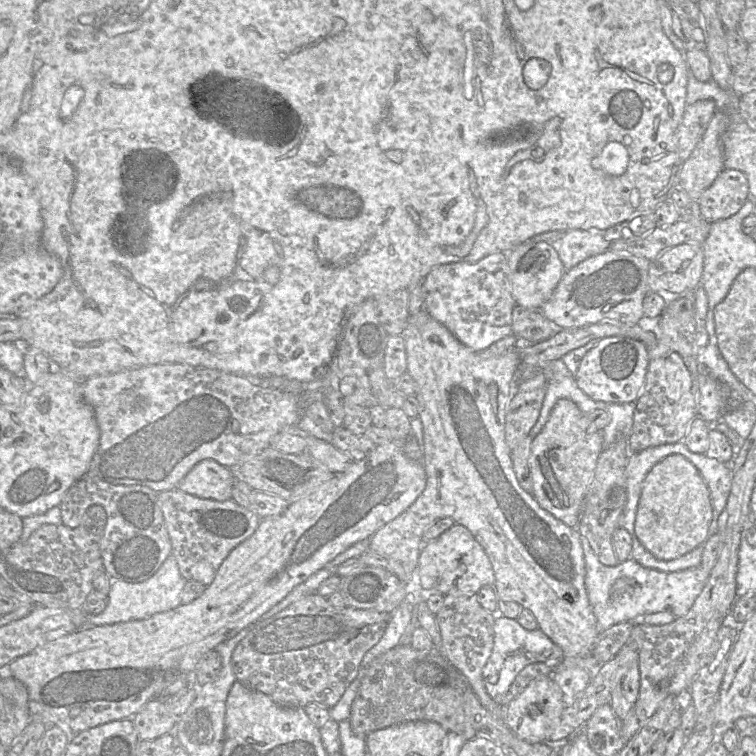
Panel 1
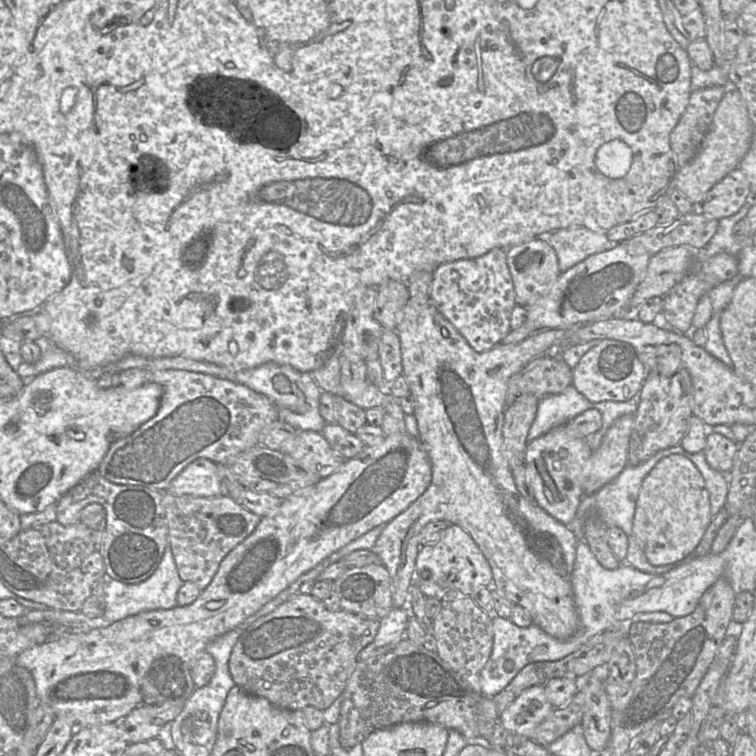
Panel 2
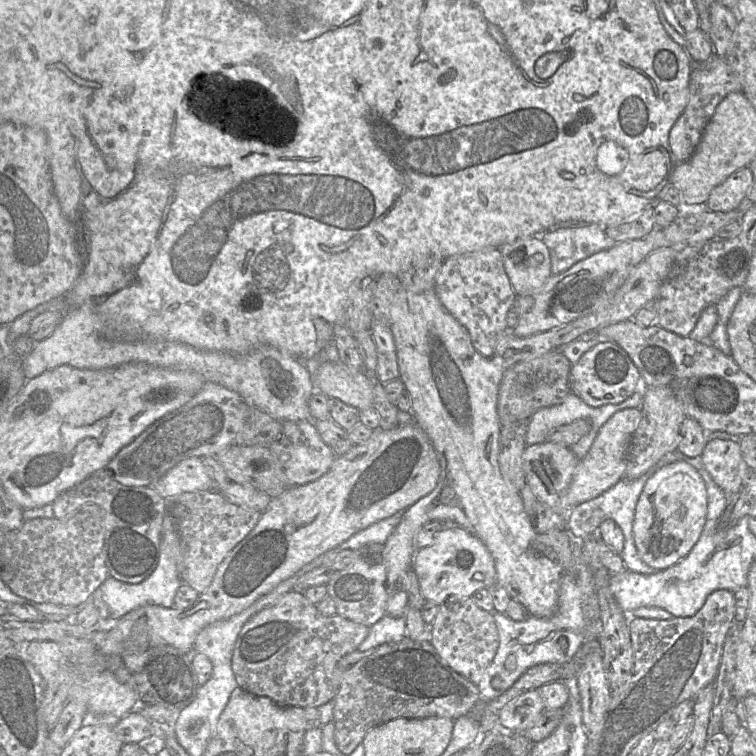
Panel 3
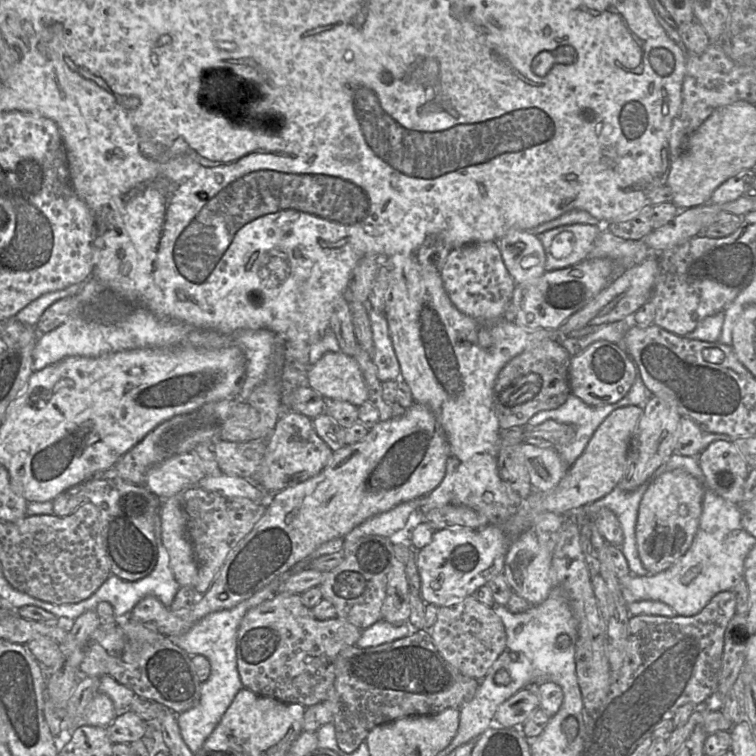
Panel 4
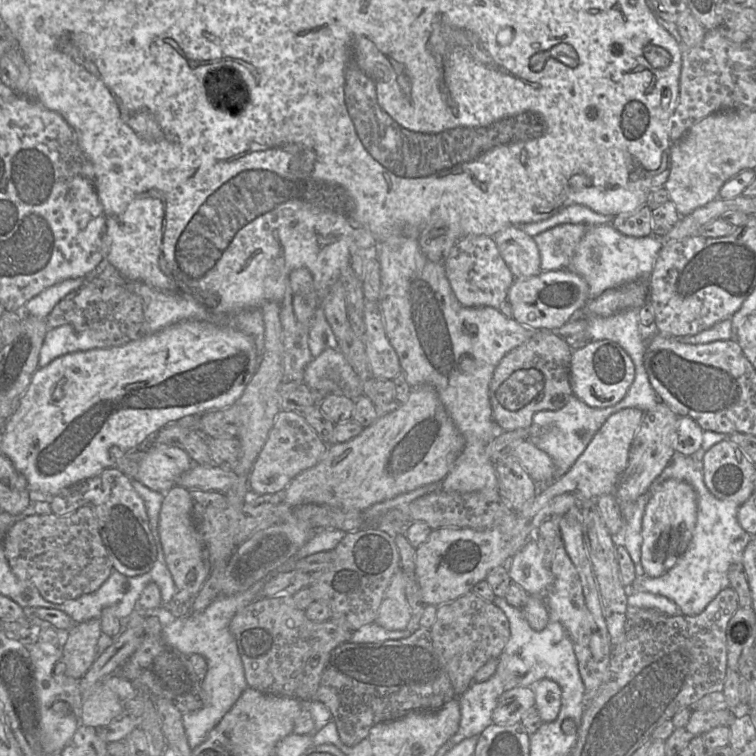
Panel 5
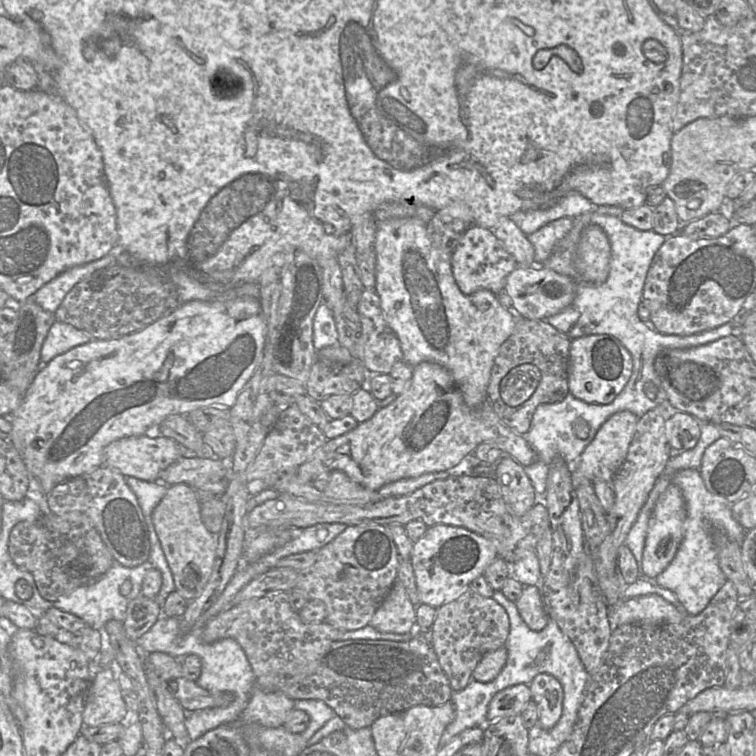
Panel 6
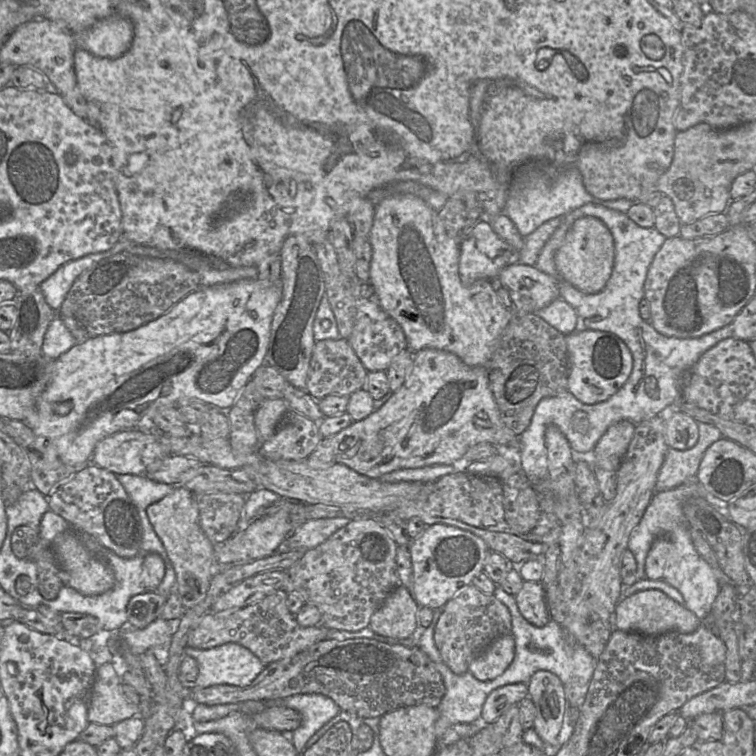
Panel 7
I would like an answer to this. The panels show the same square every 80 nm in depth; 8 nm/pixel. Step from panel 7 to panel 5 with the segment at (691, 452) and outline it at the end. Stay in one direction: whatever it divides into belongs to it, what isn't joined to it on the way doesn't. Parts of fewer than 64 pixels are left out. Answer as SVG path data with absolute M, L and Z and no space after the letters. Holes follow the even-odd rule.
M705 430L703 431L703 439L700 448L692 455L684 455L682 453L675 453L670 463L663 469L654 481L651 483L645 493L640 495L634 502L634 511L628 521L625 521L622 530L622 535L617 539L622 543L627 552L629 553L634 566L636 578L630 586L625 587L626 596L627 591L636 592L649 592L652 594L658 594L667 597L674 601L680 608L683 615L694 616L702 613L708 604L718 595L720 591L730 586L728 572L730 567L736 563L742 563L742 557L744 550L752 538L748 532L746 532L738 522L737 510L740 504L733 501L723 500L712 494L704 483L704 476L702 472L702 458L705 452L714 444L727 439L727 435L719 432ZM667 479L678 479L689 483L696 492L697 496L697 517L696 524L692 534L692 538L677 563L659 577L648 577L644 573L644 569L641 564L641 544L642 544L642 519L645 510L645 506L655 492L658 486Z

